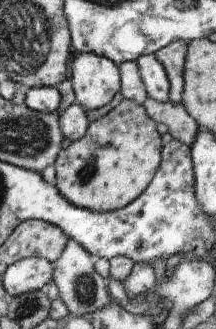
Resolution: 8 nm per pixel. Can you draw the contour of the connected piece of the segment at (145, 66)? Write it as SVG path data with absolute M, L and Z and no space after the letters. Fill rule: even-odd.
M154 54L138 57L135 61L147 95L160 103L169 101L169 83Z

